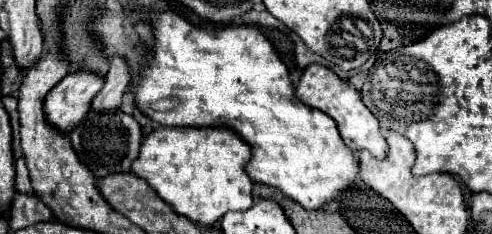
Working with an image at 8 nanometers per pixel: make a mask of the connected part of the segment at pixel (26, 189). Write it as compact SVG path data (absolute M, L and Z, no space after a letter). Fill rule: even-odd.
M16 159L16 191L20 193L32 193L32 185L28 179L28 167L24 163L24 159Z

